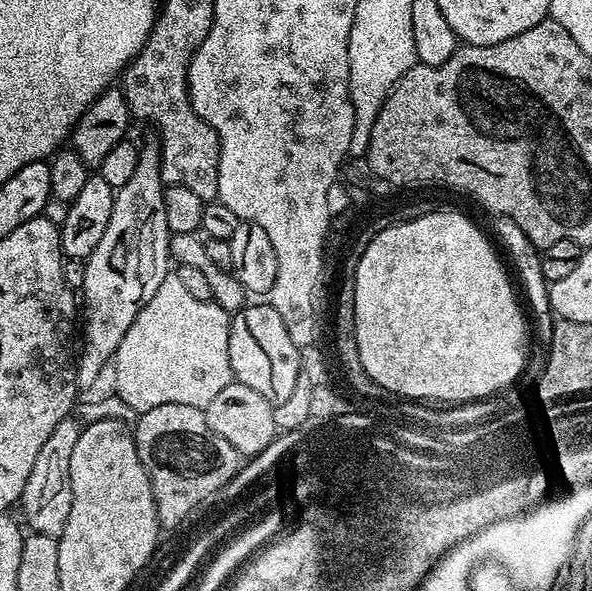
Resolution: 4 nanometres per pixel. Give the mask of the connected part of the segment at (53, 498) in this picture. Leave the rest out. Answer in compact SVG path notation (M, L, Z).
M70 417L55 425L51 437L47 437L47 442L43 444L43 449L39 449L39 457L35 457L35 469L31 469L31 477L27 477L27 485L19 500L22 515L20 518L34 535L46 535L57 539L67 525L67 513L71 513L69 458L75 450L75 441L79 441L82 429L82 424L76 423L75 419Z

